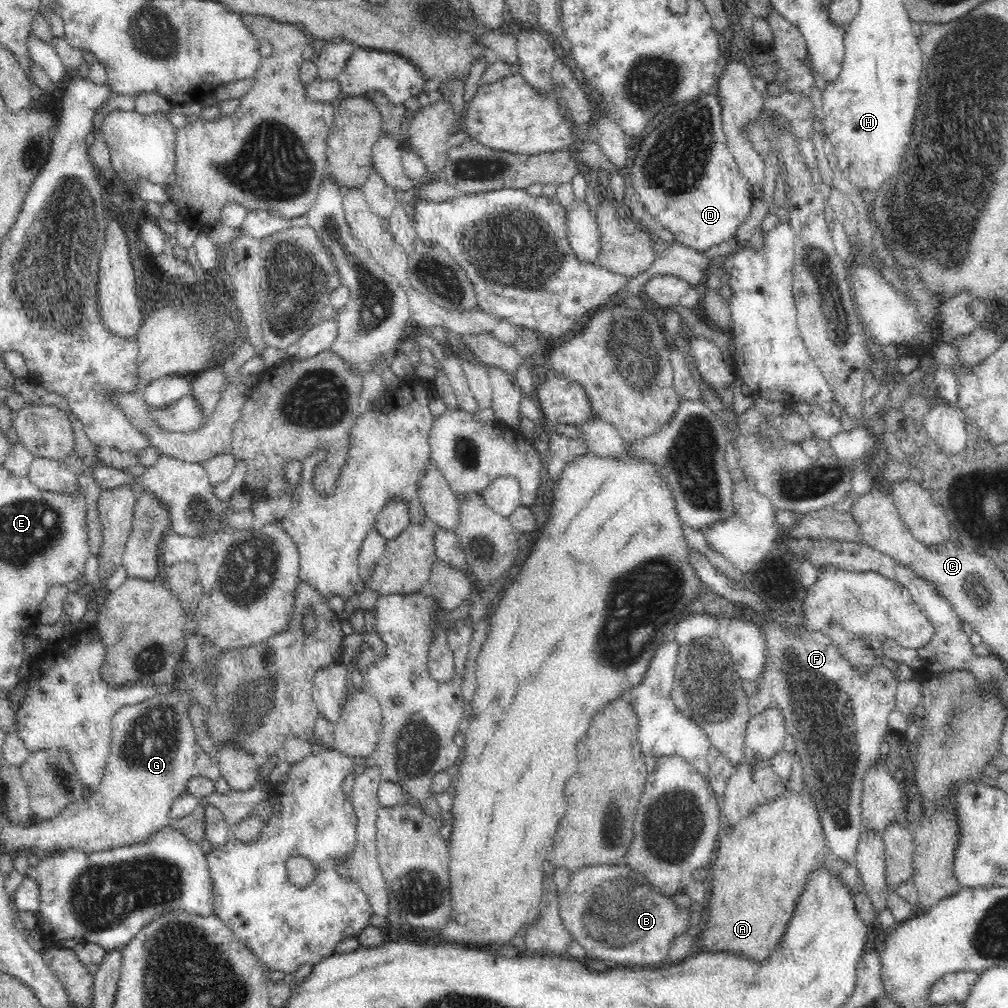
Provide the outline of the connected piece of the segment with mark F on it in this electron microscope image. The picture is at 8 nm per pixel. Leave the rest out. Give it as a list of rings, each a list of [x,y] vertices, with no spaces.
[[[772,621],[757,623],[766,641],[766,662],[762,676],[758,678],[759,691],[748,696],[750,716],[756,716],[774,705],[782,711],[787,732],[796,743],[795,755],[803,768],[804,785],[820,813],[828,855],[855,867],[856,848],[864,829],[861,805],[863,780],[868,768],[872,768],[879,758],[881,742],[889,731],[888,716],[897,710],[895,700],[899,681],[885,666],[872,666],[866,674],[858,672],[821,632],[794,632],[796,628],[774,626]]]

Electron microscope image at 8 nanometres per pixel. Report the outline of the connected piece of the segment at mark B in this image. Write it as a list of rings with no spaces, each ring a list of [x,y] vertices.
[[[626,864],[588,865],[571,873],[569,885],[559,893],[559,914],[563,926],[571,933],[573,940],[580,943],[586,957],[609,960],[622,967],[648,967],[668,962],[671,943],[687,932],[692,908],[680,908],[671,896],[656,888],[641,872]]]

